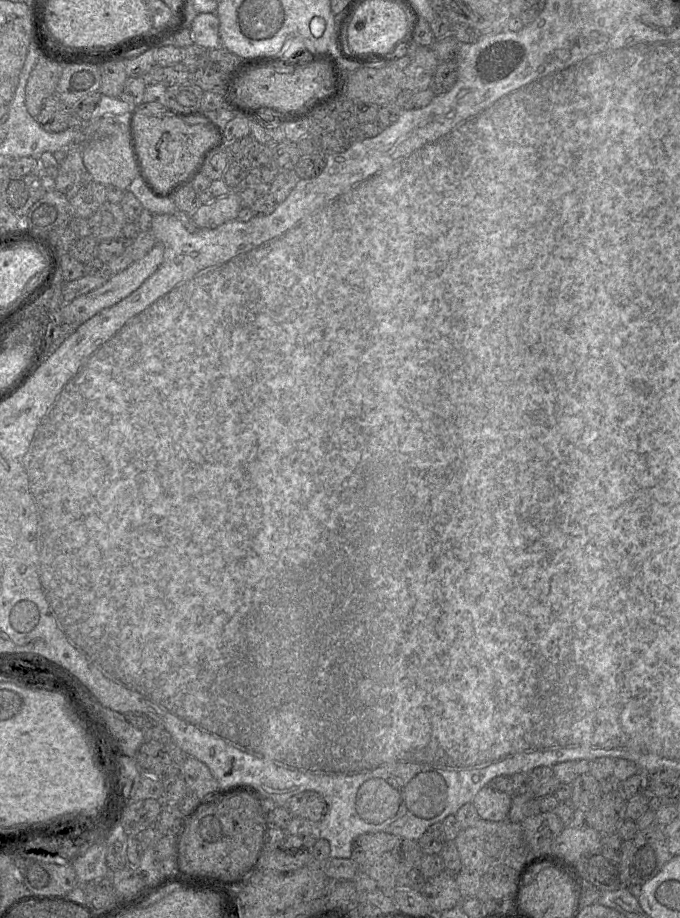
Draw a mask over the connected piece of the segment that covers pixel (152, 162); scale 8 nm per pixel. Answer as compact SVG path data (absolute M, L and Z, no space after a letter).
M139 114L135 119L138 148L145 172L159 190L167 190L198 165L205 152L223 139L223 132L209 124L192 124L173 117Z

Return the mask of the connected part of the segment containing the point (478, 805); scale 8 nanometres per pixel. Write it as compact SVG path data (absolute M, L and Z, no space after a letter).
M489 787L482 788L472 800L480 818L491 822L506 821L511 802L512 795Z

